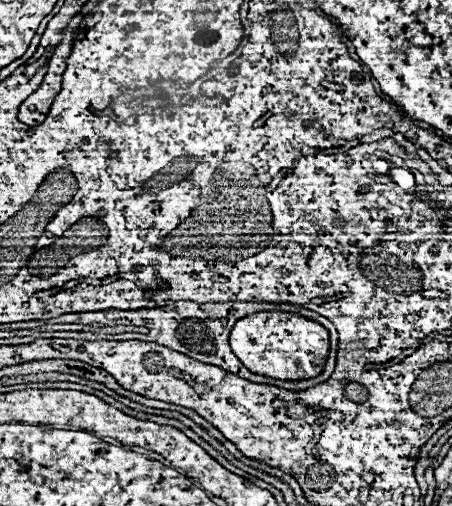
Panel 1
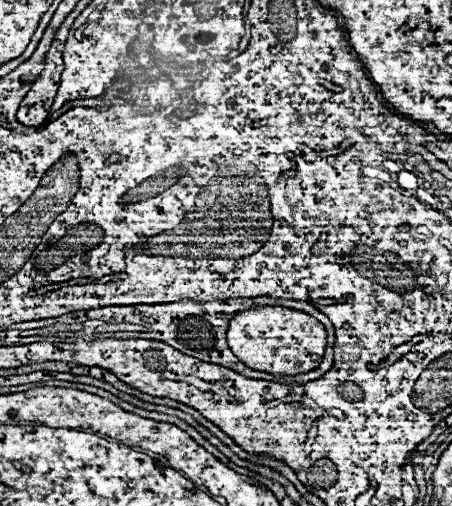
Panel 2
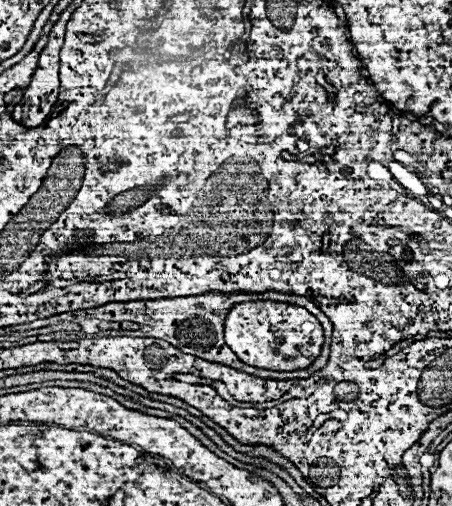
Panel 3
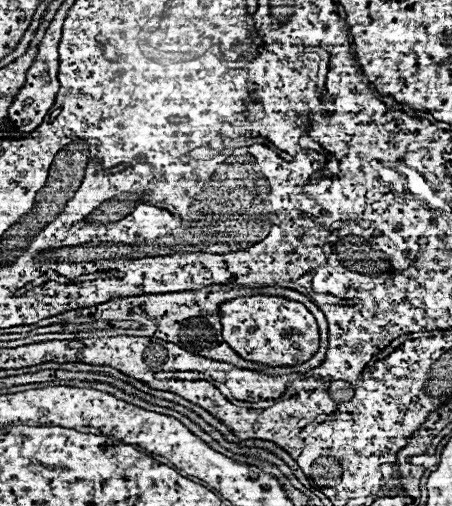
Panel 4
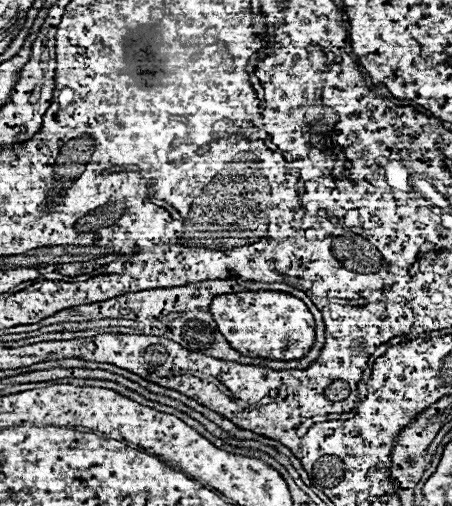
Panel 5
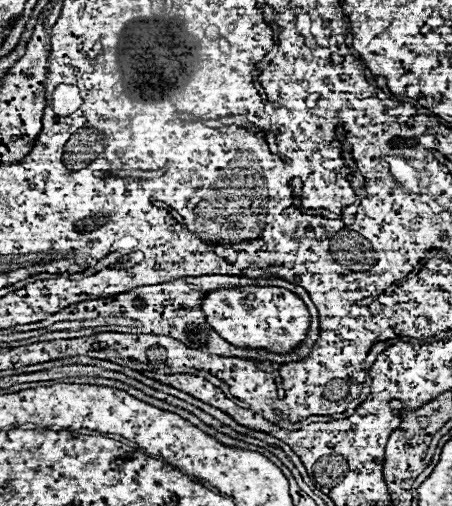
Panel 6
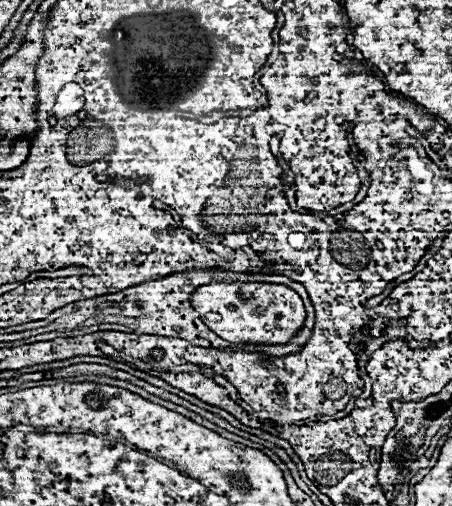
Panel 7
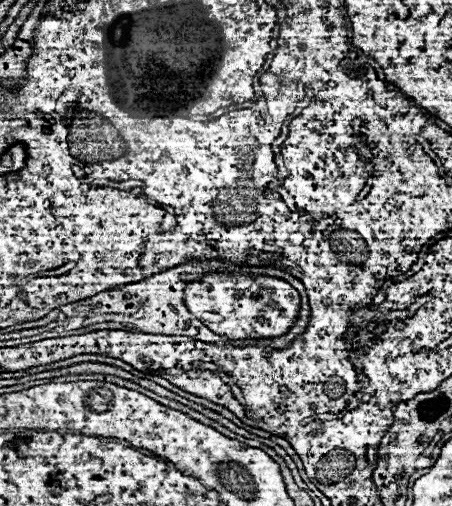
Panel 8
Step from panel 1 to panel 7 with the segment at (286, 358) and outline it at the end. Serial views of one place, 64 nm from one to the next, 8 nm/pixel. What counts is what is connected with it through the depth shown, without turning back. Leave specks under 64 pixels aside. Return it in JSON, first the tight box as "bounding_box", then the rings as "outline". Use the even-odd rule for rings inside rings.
{"bounding_box":[192,282,306,344],"outline":[[[218,282],[198,288],[192,294],[192,306],[200,312],[204,324],[232,344],[288,344],[304,328],[306,308],[302,298],[280,284],[260,282]]]}

